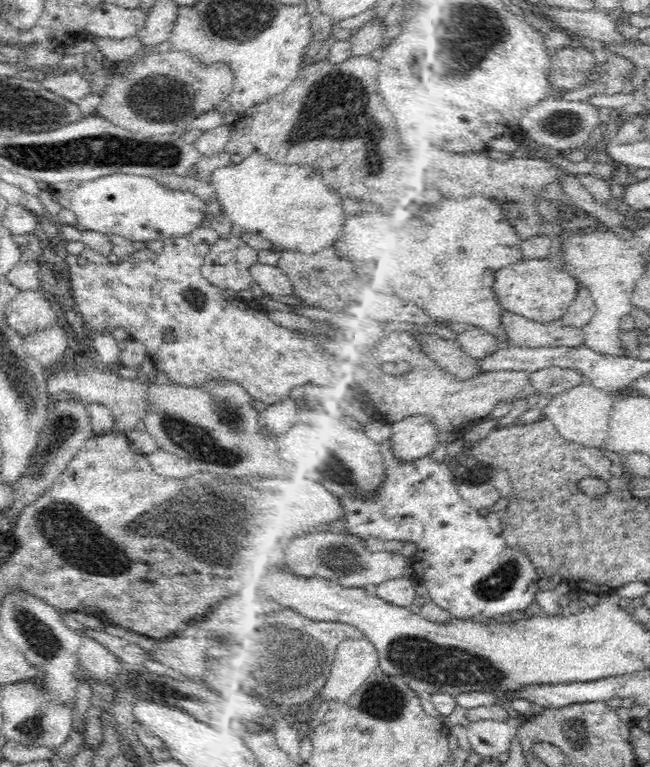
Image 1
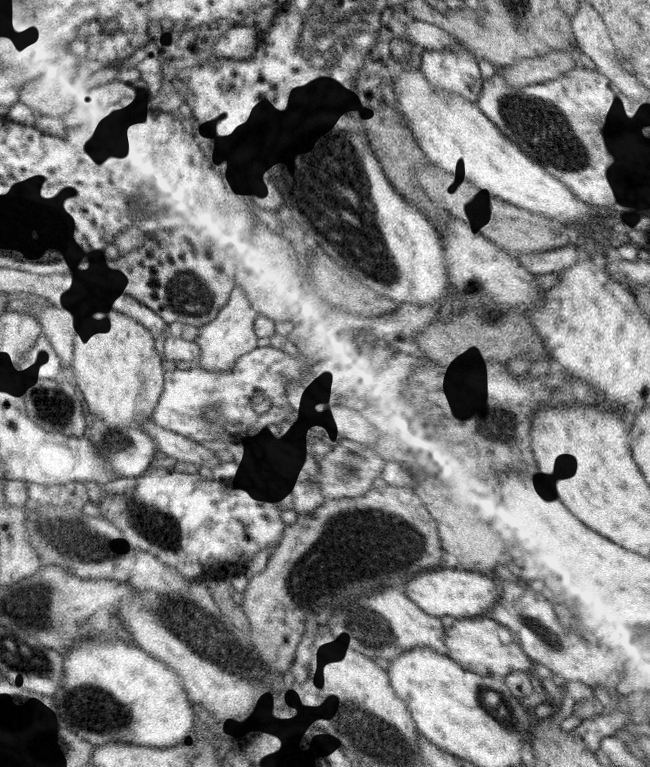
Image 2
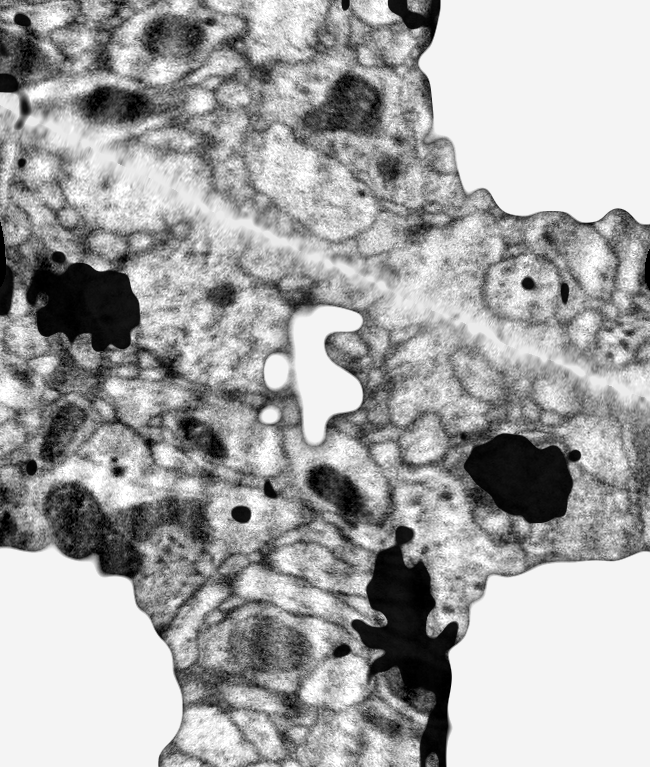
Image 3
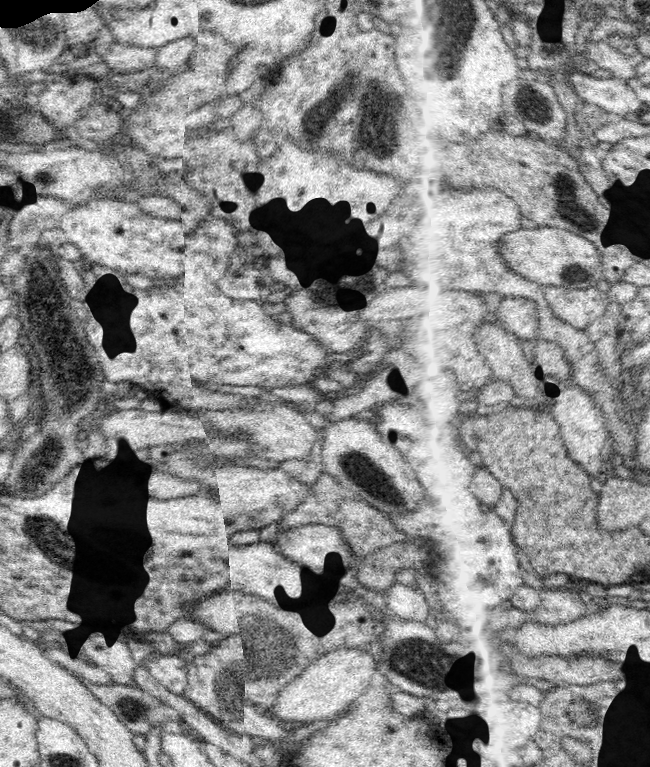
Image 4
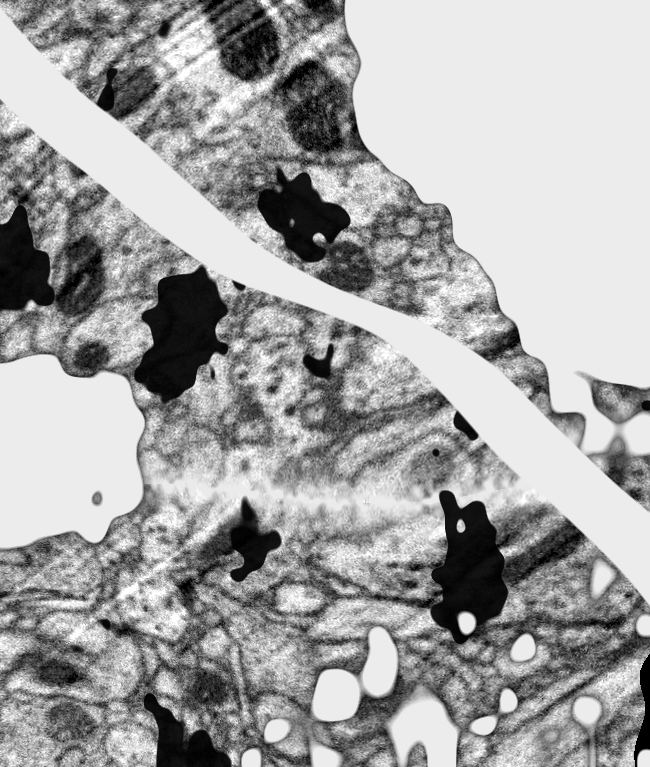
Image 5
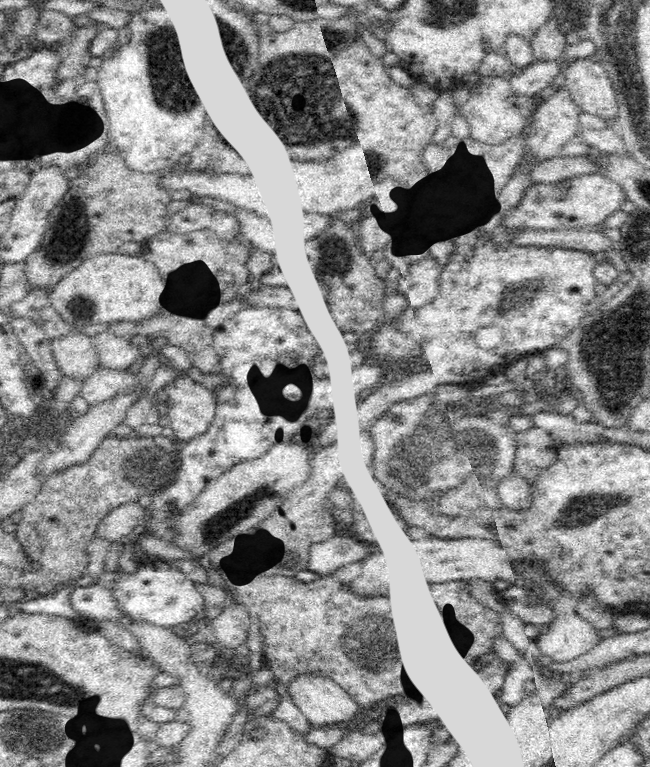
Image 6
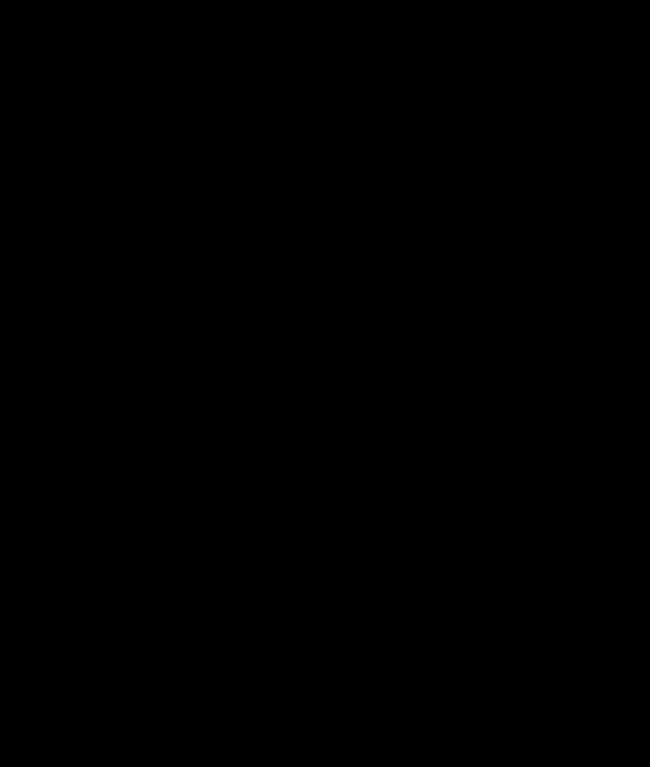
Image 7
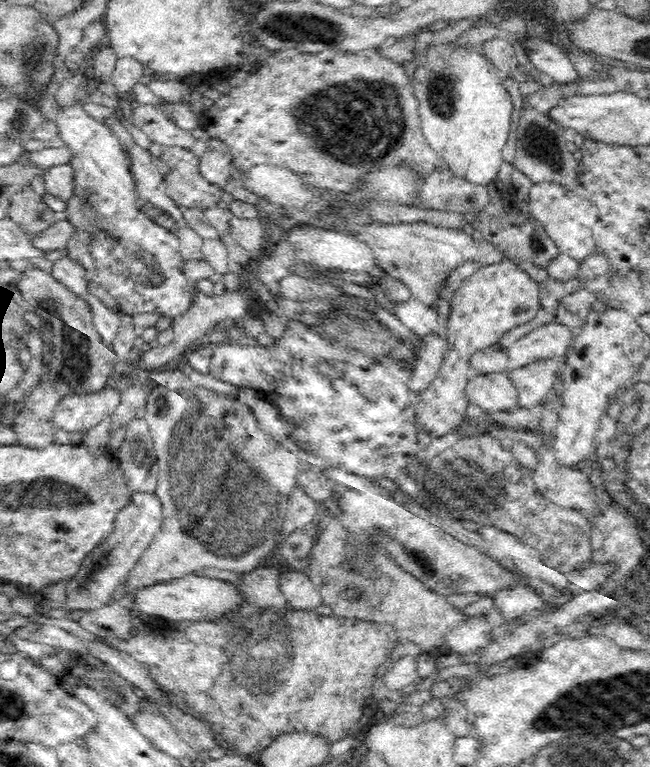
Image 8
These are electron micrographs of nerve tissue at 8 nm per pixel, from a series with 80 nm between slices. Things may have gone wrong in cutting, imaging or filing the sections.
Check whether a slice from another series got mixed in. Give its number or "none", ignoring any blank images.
2

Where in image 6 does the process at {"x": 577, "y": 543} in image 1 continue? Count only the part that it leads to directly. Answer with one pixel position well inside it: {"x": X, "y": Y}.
{"x": 54, "y": 527}

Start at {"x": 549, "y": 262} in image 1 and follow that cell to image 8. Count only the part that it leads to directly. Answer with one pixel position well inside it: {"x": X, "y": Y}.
{"x": 480, "y": 311}

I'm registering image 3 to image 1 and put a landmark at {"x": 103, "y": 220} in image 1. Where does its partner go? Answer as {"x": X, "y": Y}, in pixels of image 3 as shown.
{"x": 116, "y": 216}

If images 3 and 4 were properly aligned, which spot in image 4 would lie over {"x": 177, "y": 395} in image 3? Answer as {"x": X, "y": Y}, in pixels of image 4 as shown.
{"x": 175, "y": 422}

